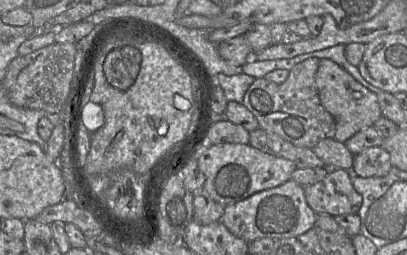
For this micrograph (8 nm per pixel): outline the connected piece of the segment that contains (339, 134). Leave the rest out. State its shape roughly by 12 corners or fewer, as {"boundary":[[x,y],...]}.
{"boundary":[[330,59],[315,84],[344,143],[374,126],[378,97]]}

